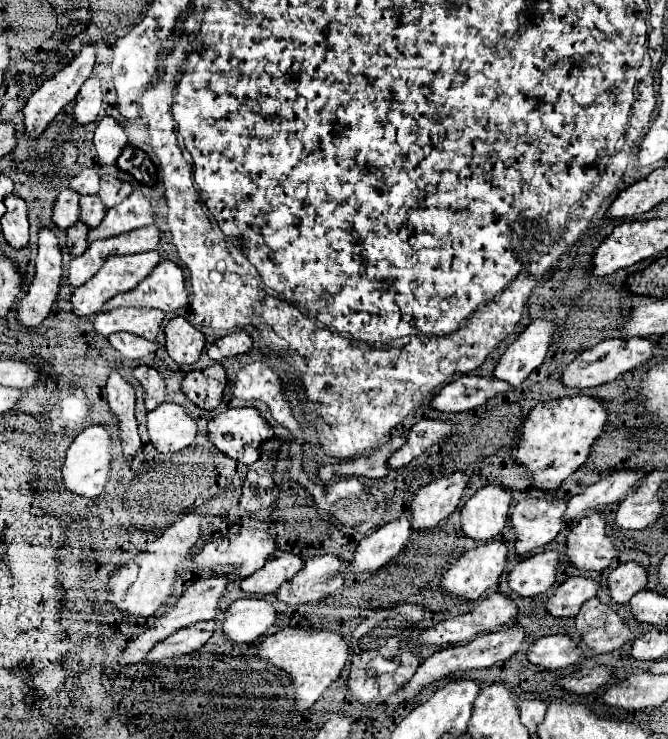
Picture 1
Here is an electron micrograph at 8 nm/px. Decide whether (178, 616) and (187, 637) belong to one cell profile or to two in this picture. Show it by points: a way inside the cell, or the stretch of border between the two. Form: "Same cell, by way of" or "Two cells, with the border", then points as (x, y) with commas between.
Two cells, with the border (142, 662), (148, 655), (148, 652), (158, 642), (171, 636), (174, 632), (186, 626), (194, 625), (196, 622), (218, 620)

